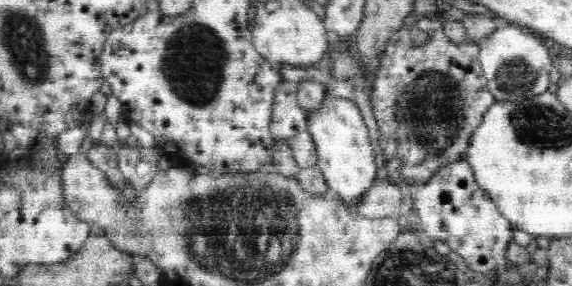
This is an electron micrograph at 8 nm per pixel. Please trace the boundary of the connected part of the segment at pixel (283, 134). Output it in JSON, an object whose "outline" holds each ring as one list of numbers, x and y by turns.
{"outline":[[285,81,278,89,271,131,277,140,292,138,308,130,308,118,297,101,298,83]]}

